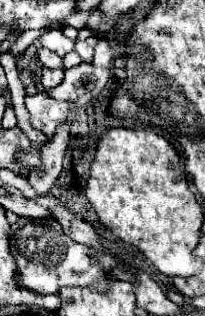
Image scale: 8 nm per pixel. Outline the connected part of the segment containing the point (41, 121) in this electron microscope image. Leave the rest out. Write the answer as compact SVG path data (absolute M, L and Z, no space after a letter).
M39 90L34 96L26 96L25 106L30 111L30 115L33 115L31 118L33 126L49 136L53 134L51 128L61 124L69 110L67 102L59 102L51 98L45 90Z

